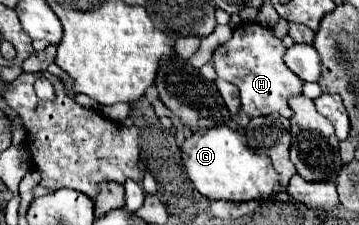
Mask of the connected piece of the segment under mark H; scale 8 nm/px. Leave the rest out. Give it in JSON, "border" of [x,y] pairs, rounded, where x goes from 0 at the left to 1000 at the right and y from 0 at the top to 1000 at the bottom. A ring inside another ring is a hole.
{"border":[[[691,98],[691,107],[669,107],[663,124],[652,124],[646,169],[624,196],[613,196],[596,231],[591,231],[591,293],[602,311],[607,338],[618,338],[624,356],[646,364],[663,382],[669,427],[674,427],[674,498],[663,498],[652,524],[652,542],[663,542],[663,560],[685,560],[696,524],[708,516],[747,516],[774,498],[791,524],[813,516],[813,489],[802,471],[802,427],[808,418],[836,418],[841,409],[841,356],[802,311],[802,293],[791,284],[786,249],[791,249],[797,213],[786,204],[786,178],[769,169],[758,151],[752,124],[724,116],[713,98]]]}

